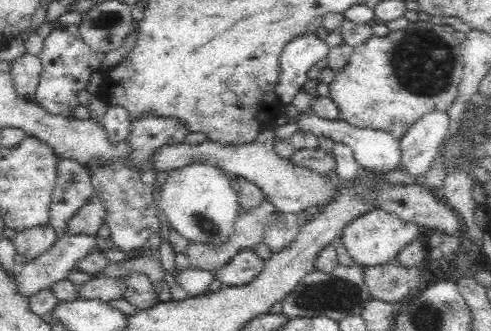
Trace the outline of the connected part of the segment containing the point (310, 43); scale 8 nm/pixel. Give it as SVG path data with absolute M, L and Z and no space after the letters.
M314 35L294 39L284 49L280 57L280 78L276 87L276 95L284 106L292 104L295 96L303 91L305 83L308 83L308 71L316 65L319 60L325 59L331 47L327 46L323 40Z

